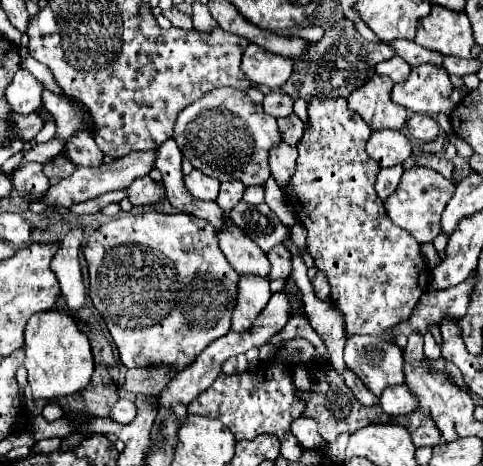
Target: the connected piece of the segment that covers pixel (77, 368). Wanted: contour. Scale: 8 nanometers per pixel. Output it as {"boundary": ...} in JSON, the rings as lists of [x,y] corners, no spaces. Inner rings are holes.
{"boundary":[[[58,310],[36,312],[30,316],[24,330],[24,366],[28,370],[28,384],[32,396],[40,398],[60,398],[80,392],[88,386],[94,372],[94,358],[86,334],[82,334],[76,322]]]}

